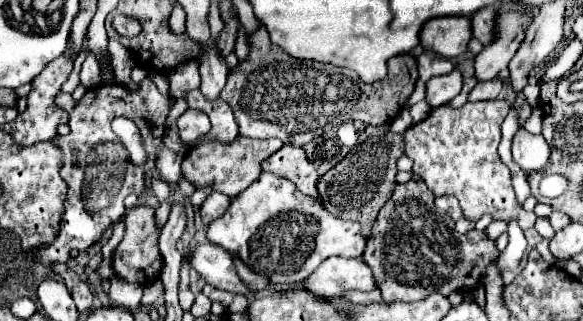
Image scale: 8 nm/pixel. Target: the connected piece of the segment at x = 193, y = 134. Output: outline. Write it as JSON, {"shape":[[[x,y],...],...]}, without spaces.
{"shape":[[[187,109],[179,119],[177,119],[177,129],[179,137],[187,145],[195,145],[195,139],[205,135],[209,131],[209,117],[205,117],[203,111],[199,109]]]}

